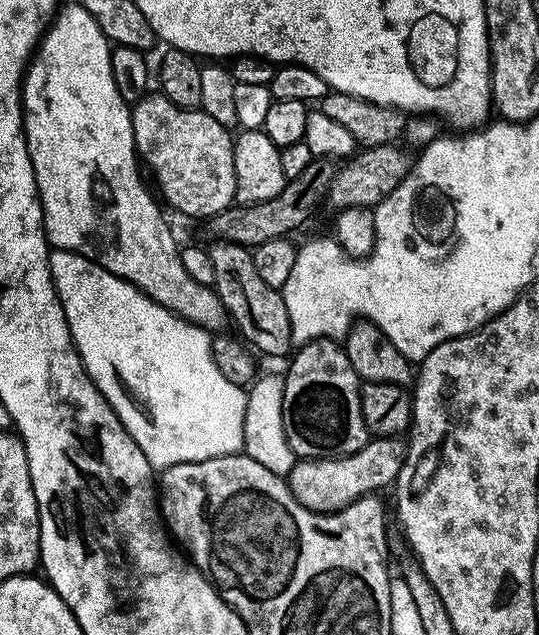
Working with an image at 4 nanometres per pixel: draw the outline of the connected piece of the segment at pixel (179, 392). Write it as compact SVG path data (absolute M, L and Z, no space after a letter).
M53 249L48 255L48 263L52 273L52 282L56 285L56 295L60 298L62 308L66 312L66 324L70 328L70 336L74 340L76 350L80 353L84 371L92 377L92 382L100 389L102 396L106 396L110 408L114 408L118 420L122 420L124 430L130 432L134 444L138 444L138 448L142 448L142 452L146 456L146 460L152 465L153 471L163 472L174 464L197 462L198 460L217 458L227 454L239 454L241 451L249 454L254 460L258 460L258 464L263 464L265 468L270 468L278 475L283 475L296 467L298 461L296 453L290 448L290 440L286 440L286 428L282 428L284 379L279 373L261 373L256 381L247 387L247 390L238 384L230 384L230 380L226 380L226 376L222 376L222 372L218 372L218 364L214 364L214 356L212 355L213 335L209 331L196 326L193 322L188 322L185 318L180 318L174 311L167 310L165 306L158 304L150 296L146 296L134 284L114 276L114 272L102 268L96 262L91 262L86 256L75 254L69 250Z

